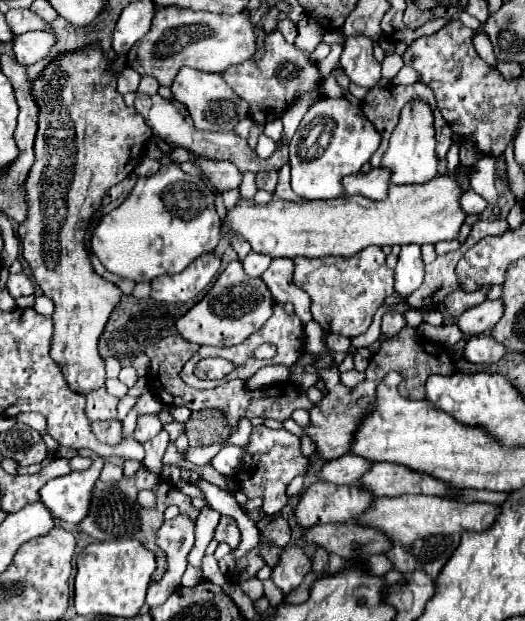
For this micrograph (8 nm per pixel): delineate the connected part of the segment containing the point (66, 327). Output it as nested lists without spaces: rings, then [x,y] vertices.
[[[86,46],[80,52],[66,54],[50,62],[40,78],[32,82],[32,94],[40,106],[38,134],[36,134],[36,160],[24,182],[24,192],[28,200],[28,220],[18,226],[18,240],[22,246],[22,256],[28,262],[36,284],[54,302],[54,334],[50,342],[50,356],[60,364],[66,384],[86,396],[92,390],[104,386],[104,362],[98,356],[98,340],[106,328],[106,322],[122,298],[122,292],[112,282],[100,278],[88,254],[84,252],[84,230],[102,204],[106,192],[122,182],[142,158],[142,150],[152,136],[146,120],[128,108],[122,96],[116,92],[116,76],[108,72],[108,58],[98,46]]]

